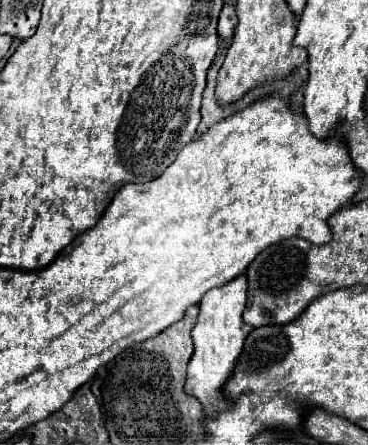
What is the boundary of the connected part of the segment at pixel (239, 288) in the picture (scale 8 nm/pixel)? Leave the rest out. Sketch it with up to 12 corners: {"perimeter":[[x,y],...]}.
{"perimeter":[[247,277],[207,291],[191,331],[185,393],[205,417],[225,393],[247,335]]}

